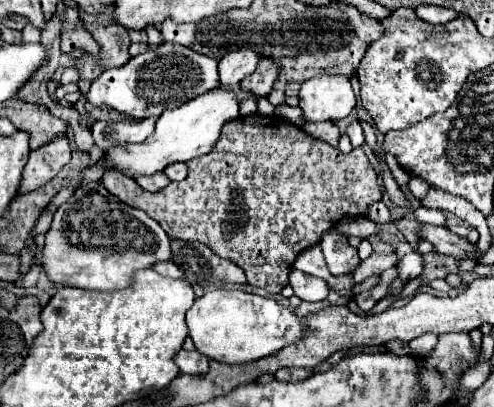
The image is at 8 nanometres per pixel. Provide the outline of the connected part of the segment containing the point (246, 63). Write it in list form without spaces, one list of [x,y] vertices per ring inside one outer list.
[[[239,49],[239,51],[227,53],[219,61],[221,85],[231,87],[231,85],[241,83],[245,77],[249,77],[249,73],[255,71],[257,61],[259,61],[259,55],[253,49]]]

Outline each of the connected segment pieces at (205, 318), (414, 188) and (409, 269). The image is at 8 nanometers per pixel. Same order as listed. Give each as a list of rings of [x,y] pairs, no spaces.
[[[215,289],[195,299],[193,307],[187,311],[187,327],[189,337],[193,339],[199,353],[229,365],[263,359],[295,343],[303,333],[301,317],[277,301],[245,291],[227,289]]]
[[[411,177],[411,181],[409,181],[409,189],[411,189],[411,193],[415,195],[415,199],[423,199],[423,197],[427,195],[427,191],[429,191],[429,185],[427,185],[423,179]]]
[[[411,251],[409,255],[405,255],[403,259],[397,261],[397,271],[399,271],[397,279],[401,279],[403,283],[409,283],[417,275],[421,275],[421,271],[423,271],[423,257],[419,253]]]

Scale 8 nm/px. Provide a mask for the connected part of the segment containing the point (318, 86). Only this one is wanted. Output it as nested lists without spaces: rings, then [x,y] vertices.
[[[319,75],[311,77],[305,83],[301,83],[299,91],[299,107],[303,109],[305,123],[319,123],[319,121],[337,121],[347,117],[355,107],[355,93],[351,89],[351,83],[343,75]]]

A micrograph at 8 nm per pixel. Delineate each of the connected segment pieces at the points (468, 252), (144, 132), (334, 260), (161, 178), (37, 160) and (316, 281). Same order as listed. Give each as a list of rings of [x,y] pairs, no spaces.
[[[421,223],[421,235],[423,239],[431,241],[435,245],[435,251],[441,255],[451,255],[455,259],[477,259],[475,255],[475,243],[469,243],[465,237],[451,233],[447,227],[435,227],[435,225],[425,225]]]
[[[147,117],[141,121],[119,121],[119,123],[107,123],[107,121],[95,121],[91,127],[95,143],[107,151],[111,145],[127,145],[127,143],[141,143],[145,141],[153,129],[155,129],[155,117]]]
[[[337,229],[327,231],[321,237],[321,243],[319,245],[321,245],[323,255],[327,259],[329,271],[335,277],[339,277],[339,275],[351,275],[361,265],[361,259],[359,259],[357,249],[351,247],[347,243],[347,237],[343,237]]]
[[[165,173],[159,175],[151,175],[151,177],[139,177],[137,183],[145,189],[145,191],[161,191],[163,187],[169,185],[169,177]]]
[[[65,135],[55,137],[37,151],[31,151],[31,157],[23,169],[23,179],[17,197],[35,191],[53,177],[57,177],[57,173],[69,163],[69,159],[71,159],[71,149]]]
[[[297,269],[291,271],[289,283],[301,301],[323,301],[329,295],[329,285],[323,279],[301,273]]]

